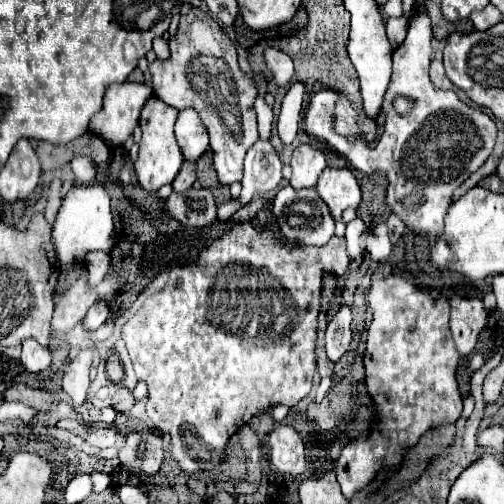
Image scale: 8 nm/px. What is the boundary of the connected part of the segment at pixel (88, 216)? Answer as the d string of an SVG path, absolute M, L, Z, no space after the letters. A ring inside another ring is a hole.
M70 190L70 192L66 194L66 198L62 200L62 206L60 206L60 210L58 210L56 222L54 222L54 226L52 226L52 244L54 244L56 258L58 258L58 262L60 262L60 264L74 264L74 262L82 262L82 260L84 260L84 256L86 256L88 252L92 252L92 250L112 250L112 246L114 246L114 222L112 222L112 210L110 210L110 196L106 194L106 190L104 190L104 194L96 194L96 190Z

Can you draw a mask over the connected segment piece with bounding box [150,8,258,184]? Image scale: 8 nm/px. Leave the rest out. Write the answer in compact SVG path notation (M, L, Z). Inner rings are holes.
M194 8L180 18L178 32L170 40L170 58L150 64L152 88L158 100L176 110L194 108L208 134L214 152L214 168L222 184L242 180L242 162L246 150L258 140L254 98L258 86L238 66L238 54L222 24L208 12Z

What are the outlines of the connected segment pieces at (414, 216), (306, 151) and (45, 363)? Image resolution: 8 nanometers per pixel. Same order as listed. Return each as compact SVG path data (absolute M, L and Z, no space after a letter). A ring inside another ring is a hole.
M418 12L410 18L406 40L394 50L392 54L392 78L390 86L384 94L384 132L380 140L374 146L374 164L378 164L378 172L384 172L388 176L388 192L386 202L392 214L396 214L406 228L418 234L428 236L442 236L444 232L444 216L450 206L452 192L472 174L476 172L486 158L492 154L492 148L496 144L498 128L494 124L494 118L484 114L482 110L476 110L462 102L454 92L438 92L432 88L428 78L428 68L432 60L432 28L430 18L426 12ZM404 94L414 98L414 110L410 110L406 116L400 116L392 108L392 98Z
M300 144L292 154L290 184L294 188L312 188L316 186L324 168L326 168L324 154L310 144Z
M28 338L22 342L22 356L20 362L28 372L42 372L50 366L50 352L46 346L38 344L36 340Z

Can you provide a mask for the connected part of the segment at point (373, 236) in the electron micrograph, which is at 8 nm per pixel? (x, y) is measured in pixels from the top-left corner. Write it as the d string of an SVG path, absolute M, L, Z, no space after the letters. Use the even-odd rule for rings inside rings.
M378 224L372 232L368 232L368 242L366 242L366 250L372 256L374 262L384 262L390 252L392 252L392 244L388 238L388 228L386 224Z

